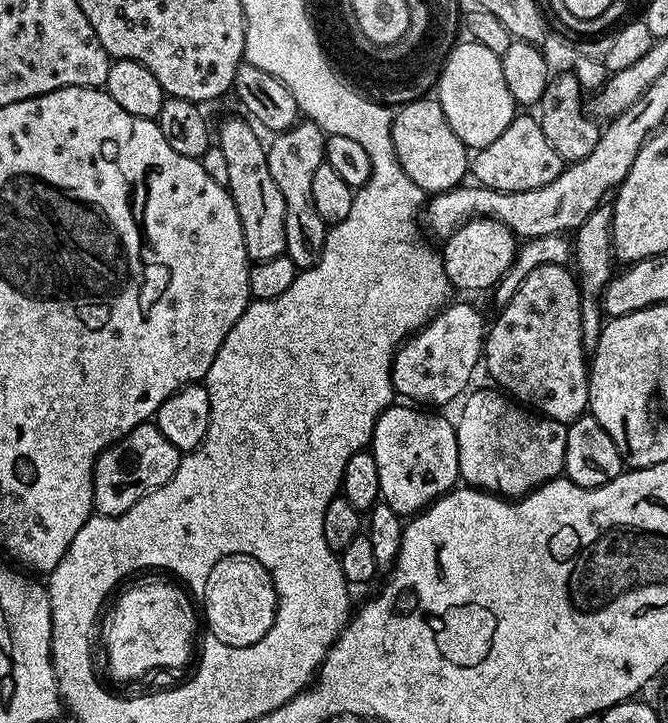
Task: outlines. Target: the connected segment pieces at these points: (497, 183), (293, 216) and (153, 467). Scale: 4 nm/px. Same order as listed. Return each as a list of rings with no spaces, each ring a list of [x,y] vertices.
[[[517,114],[510,126],[502,130],[499,138],[494,138],[490,146],[479,149],[471,157],[470,172],[475,183],[483,187],[503,192],[517,192],[534,190],[538,186],[546,186],[546,182],[554,182],[554,178],[558,178],[565,164],[566,161],[556,153],[554,146],[546,142],[546,134],[542,134],[539,119],[535,115]]]
[[[307,118],[285,132],[275,133],[271,137],[268,149],[268,165],[270,178],[274,178],[274,186],[282,193],[282,202],[286,206],[286,246],[285,253],[294,262],[297,270],[314,266],[322,254],[324,239],[329,225],[324,223],[322,214],[314,210],[314,170],[324,163],[324,142],[326,134]]]
[[[155,423],[140,424],[130,434],[126,434],[117,444],[111,444],[96,459],[96,468],[92,471],[92,507],[102,516],[121,516],[130,506],[134,506],[146,494],[158,490],[170,478],[174,478],[174,470],[178,470],[182,453],[166,439],[166,434],[156,428]]]

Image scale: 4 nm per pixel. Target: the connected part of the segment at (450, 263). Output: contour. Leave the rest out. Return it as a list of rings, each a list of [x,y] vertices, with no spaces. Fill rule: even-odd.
[[[479,216],[467,220],[462,227],[454,230],[454,234],[447,236],[443,244],[444,269],[449,285],[453,289],[465,288],[468,292],[480,292],[483,288],[495,289],[506,270],[512,268],[518,238],[502,222]]]

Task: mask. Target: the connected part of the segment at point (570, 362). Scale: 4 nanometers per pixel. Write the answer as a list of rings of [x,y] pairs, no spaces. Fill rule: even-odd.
[[[547,264],[546,266],[538,266],[538,270],[530,270],[530,274],[526,274],[522,286],[518,286],[514,298],[510,298],[503,307],[501,307],[504,309],[501,310],[500,317],[498,317],[493,324],[491,321],[484,338],[484,351],[482,353],[483,367],[488,367],[489,374],[501,384],[497,385],[499,385],[513,401],[535,410],[541,416],[549,416],[550,419],[557,420],[559,424],[565,426],[577,420],[579,416],[585,415],[586,409],[588,408],[588,374],[590,371],[590,364],[586,359],[586,349],[580,338],[579,311],[572,310],[572,312],[568,312],[568,287],[571,286],[573,277],[570,275],[570,272],[570,277],[568,277],[567,271],[569,272],[569,269],[563,264]]]

